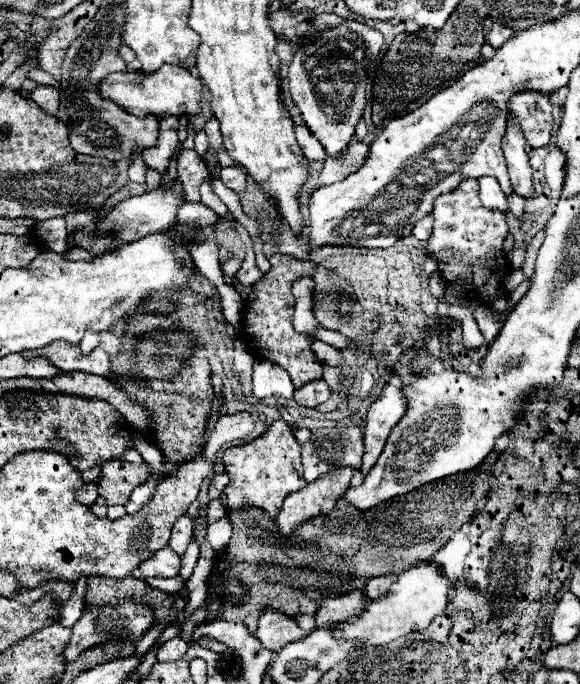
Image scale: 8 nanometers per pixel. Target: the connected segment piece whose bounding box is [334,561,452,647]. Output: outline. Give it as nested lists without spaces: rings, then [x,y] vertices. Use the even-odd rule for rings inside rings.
[[[418,563],[410,567],[408,571],[400,573],[396,581],[390,585],[388,593],[384,593],[380,599],[372,601],[364,613],[358,615],[352,623],[340,623],[334,629],[334,637],[338,641],[358,641],[360,647],[380,647],[384,643],[390,643],[402,635],[408,635],[412,631],[418,631],[418,623],[424,623],[434,619],[446,609],[448,593],[452,589],[452,581],[442,577],[440,569],[434,563]]]

